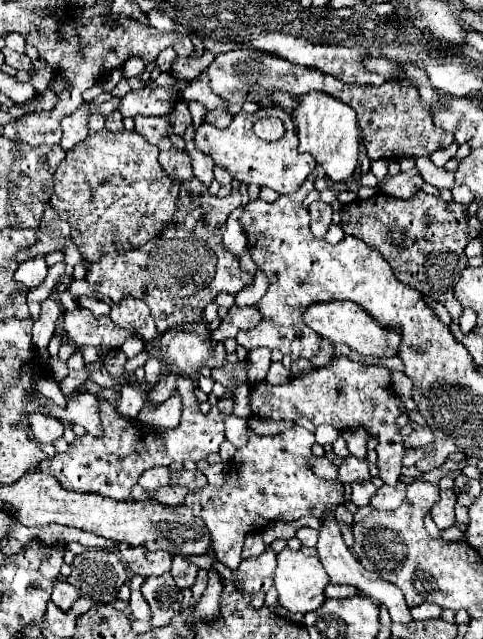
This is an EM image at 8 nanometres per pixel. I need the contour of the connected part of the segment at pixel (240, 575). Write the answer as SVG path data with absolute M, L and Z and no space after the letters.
M265 549L263 555L259 557L249 557L249 559L243 559L241 565L231 571L227 569L223 563L219 561L211 561L211 557L185 557L187 561L195 563L199 569L209 569L211 565L221 573L223 579L231 581L239 591L243 591L243 595L255 595L259 591L269 591L271 589L271 575L277 567L277 561L275 561L275 551L273 549Z

